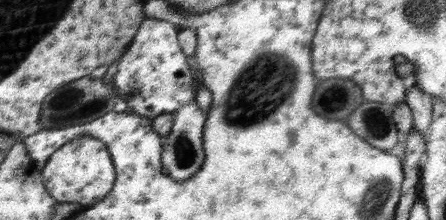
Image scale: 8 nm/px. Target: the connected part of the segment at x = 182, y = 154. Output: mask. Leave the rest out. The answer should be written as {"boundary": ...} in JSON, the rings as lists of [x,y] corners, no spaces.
{"boundary":[[[199,68],[192,71],[191,90],[194,100],[188,102],[179,110],[173,112],[174,121],[171,130],[161,139],[161,168],[167,168],[167,174],[175,182],[183,182],[197,174],[201,170],[205,155],[203,146],[203,129],[206,121],[206,112],[201,110],[196,103],[196,96],[202,85],[201,72]]]}

